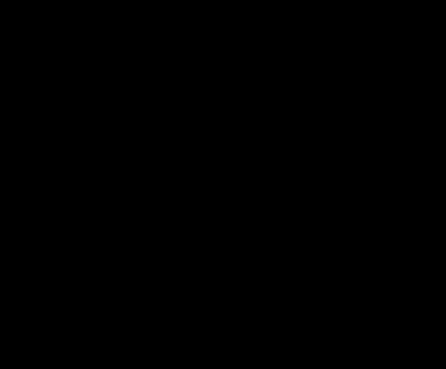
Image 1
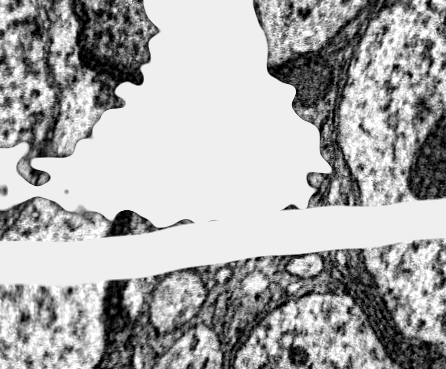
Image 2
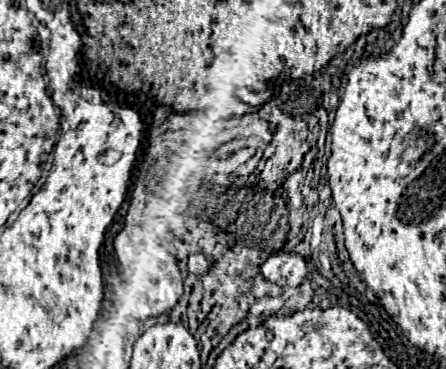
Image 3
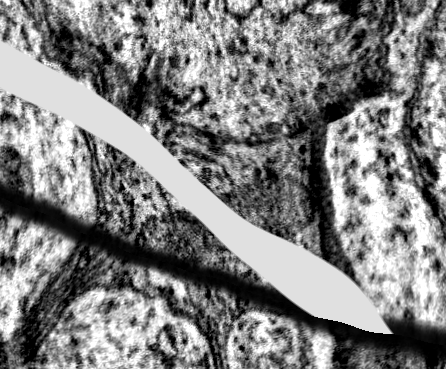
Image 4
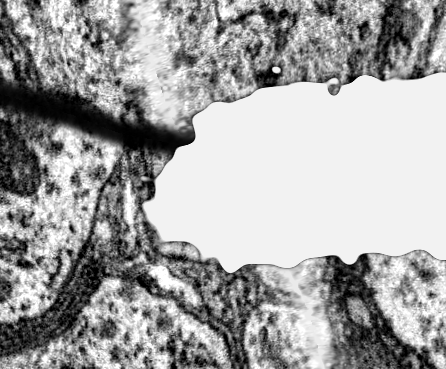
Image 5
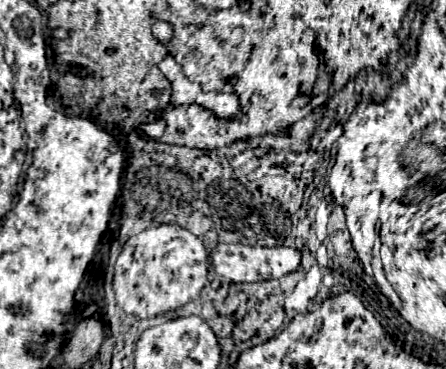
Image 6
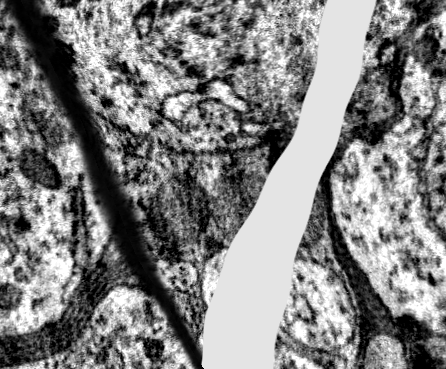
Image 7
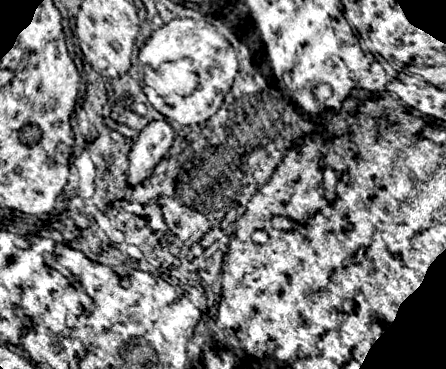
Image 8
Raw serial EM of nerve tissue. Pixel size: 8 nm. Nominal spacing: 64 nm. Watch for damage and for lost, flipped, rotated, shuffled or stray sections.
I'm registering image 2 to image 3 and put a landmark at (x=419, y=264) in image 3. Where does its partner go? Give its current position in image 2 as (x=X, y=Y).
(x=431, y=267)

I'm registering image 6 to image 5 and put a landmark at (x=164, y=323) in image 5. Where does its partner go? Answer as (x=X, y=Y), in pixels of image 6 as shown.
(x=304, y=338)

